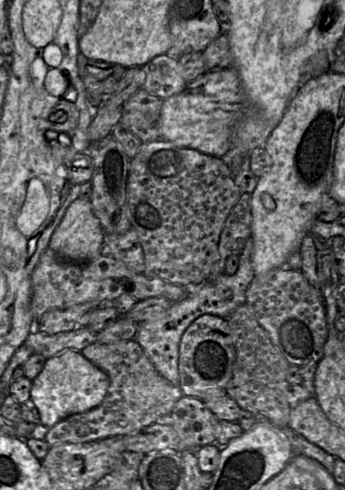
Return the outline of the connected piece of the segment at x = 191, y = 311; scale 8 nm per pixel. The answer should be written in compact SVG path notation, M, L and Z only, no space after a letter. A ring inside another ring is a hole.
M249 238L239 255L239 267L235 274L223 273L215 280L204 281L187 288L185 299L172 303L155 320L138 323L134 339L140 344L157 372L174 386L179 386L179 343L189 325L204 314L226 318L237 307L246 303L246 290L255 276L251 252L252 240Z

